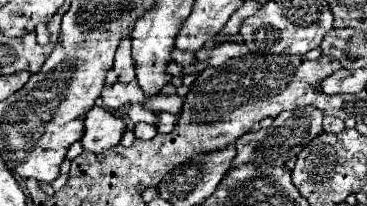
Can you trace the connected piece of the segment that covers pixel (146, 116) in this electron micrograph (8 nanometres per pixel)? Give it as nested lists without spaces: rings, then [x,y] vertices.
[[[142,103],[132,105],[132,107],[130,107],[130,111],[128,111],[128,117],[130,117],[130,121],[132,121],[132,123],[140,123],[140,121],[150,123],[150,125],[154,125],[154,123],[156,123],[156,119],[154,119],[154,111],[146,111],[146,109],[142,107]]]

